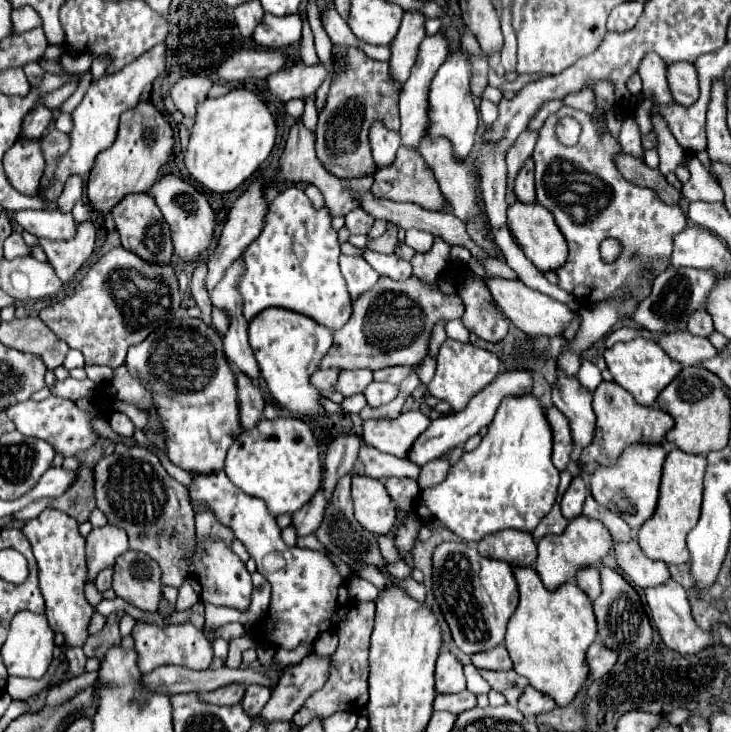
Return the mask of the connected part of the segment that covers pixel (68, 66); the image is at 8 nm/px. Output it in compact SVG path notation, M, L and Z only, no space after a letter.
M86 52L78 58L72 58L65 53L61 56L60 65L67 73L84 73L89 70L93 62L92 54Z

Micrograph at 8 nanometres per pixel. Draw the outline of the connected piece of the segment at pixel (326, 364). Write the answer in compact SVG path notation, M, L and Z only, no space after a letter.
M380 276L372 290L356 298L350 322L346 328L334 332L334 344L322 358L320 368L380 370L398 364L414 366L426 358L432 328L438 322L462 318L464 312L466 306L460 294L444 294L438 282L430 284L416 276L410 276L408 280L392 280L388 276Z

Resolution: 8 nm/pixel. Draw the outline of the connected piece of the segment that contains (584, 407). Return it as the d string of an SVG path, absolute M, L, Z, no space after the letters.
M558 370L558 380L552 390L552 402L568 418L574 446L586 448L592 442L596 428L592 394L586 392L576 378L566 378Z

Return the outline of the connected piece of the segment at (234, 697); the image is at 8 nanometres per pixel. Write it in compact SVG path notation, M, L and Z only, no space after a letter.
M228 684L224 688L218 688L218 690L200 694L200 696L202 696L202 700L206 700L210 704L224 706L224 704L236 704L236 702L240 702L242 696L244 696L244 692L246 692L244 684Z

